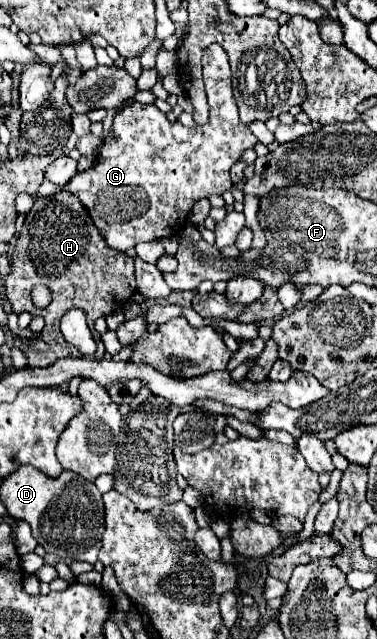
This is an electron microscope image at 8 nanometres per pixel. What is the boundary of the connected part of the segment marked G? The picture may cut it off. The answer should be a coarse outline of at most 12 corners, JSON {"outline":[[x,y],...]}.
{"outline":[[203,51],[209,123],[133,101],[63,191],[111,249],[175,237],[255,135]]}

